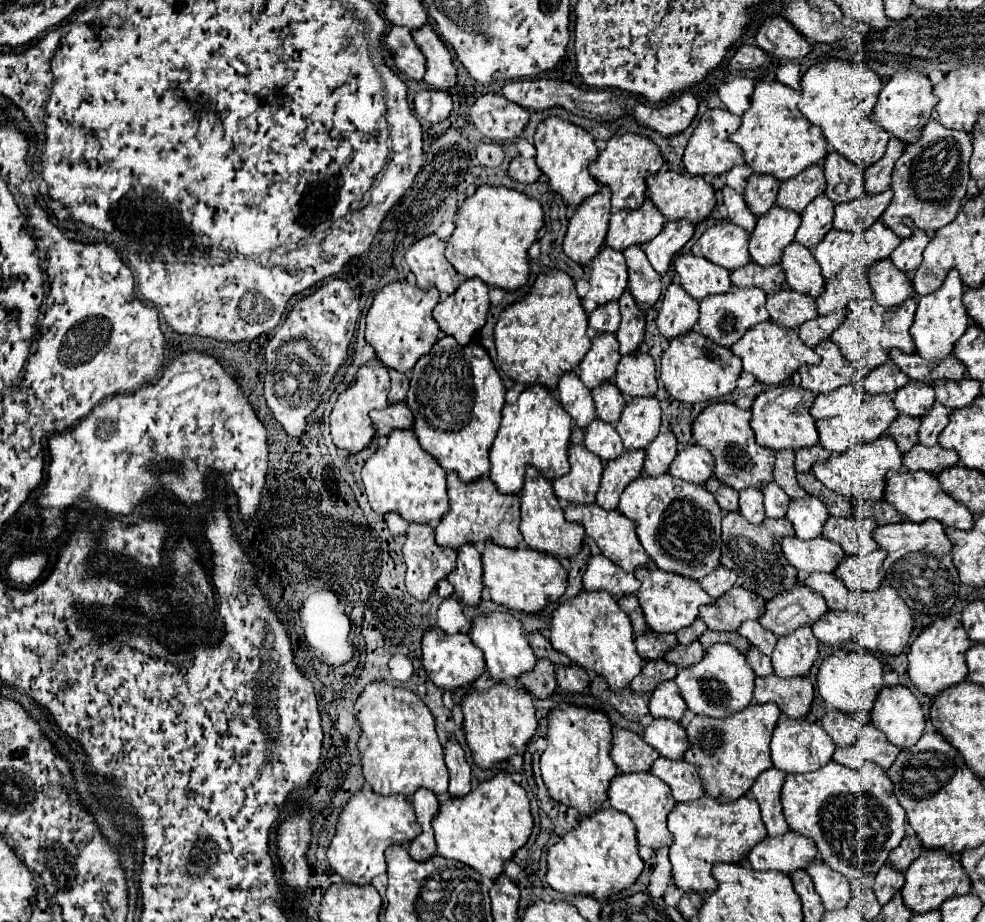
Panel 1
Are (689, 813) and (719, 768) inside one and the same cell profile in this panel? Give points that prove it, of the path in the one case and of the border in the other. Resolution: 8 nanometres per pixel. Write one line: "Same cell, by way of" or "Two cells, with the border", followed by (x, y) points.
Two cells, with the border (705, 795), (714, 797), (716, 800), (718, 800), (718, 802), (721, 803), (735, 802), (736, 800), (738, 800), (738, 798), (748, 795)

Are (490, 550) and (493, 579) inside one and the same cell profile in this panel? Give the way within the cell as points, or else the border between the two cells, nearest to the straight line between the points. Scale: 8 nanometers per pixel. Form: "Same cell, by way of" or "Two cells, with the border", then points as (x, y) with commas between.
Same cell, by way of (490, 565)

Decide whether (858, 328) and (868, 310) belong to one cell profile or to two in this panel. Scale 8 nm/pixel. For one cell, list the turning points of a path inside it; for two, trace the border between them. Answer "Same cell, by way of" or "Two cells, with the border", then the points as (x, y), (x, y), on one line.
Same cell, by way of (864, 319)

